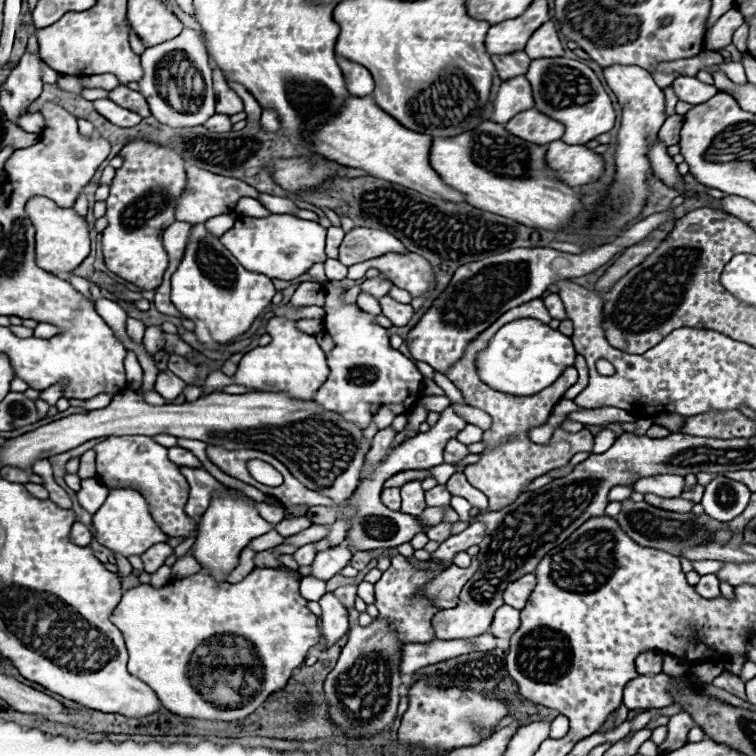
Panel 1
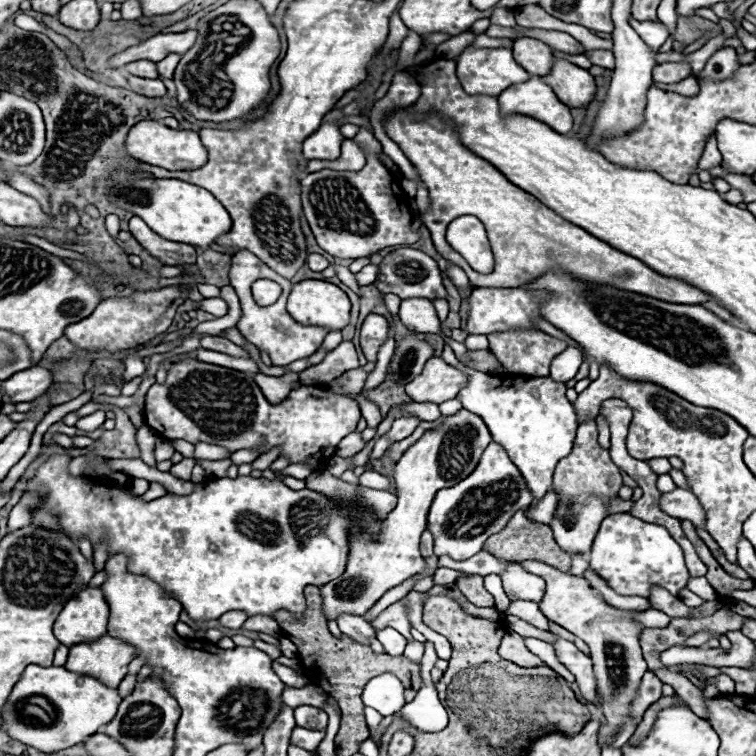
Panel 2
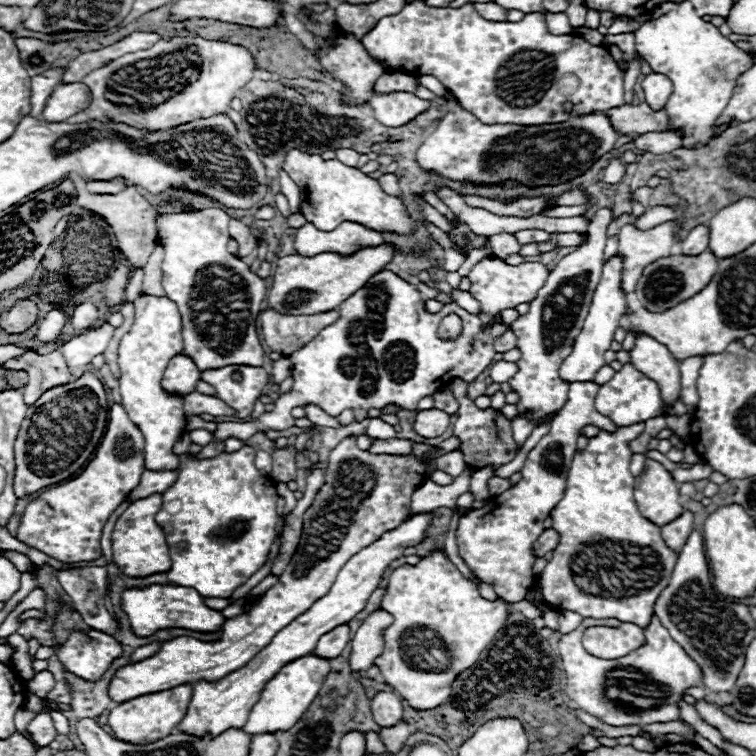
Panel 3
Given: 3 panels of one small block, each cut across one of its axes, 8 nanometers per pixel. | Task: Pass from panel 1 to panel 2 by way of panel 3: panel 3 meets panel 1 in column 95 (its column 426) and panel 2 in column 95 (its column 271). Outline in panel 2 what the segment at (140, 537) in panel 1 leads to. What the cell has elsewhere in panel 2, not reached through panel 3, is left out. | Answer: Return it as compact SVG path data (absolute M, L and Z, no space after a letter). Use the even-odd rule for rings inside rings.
M104 634L96 642L82 642L82 644L72 646L70 654L68 654L66 670L72 670L76 674L88 674L88 676L104 682L104 686L108 686L108 688L118 688L120 682L124 680L126 672L128 672L128 664L134 660L132 652L134 652L132 646Z

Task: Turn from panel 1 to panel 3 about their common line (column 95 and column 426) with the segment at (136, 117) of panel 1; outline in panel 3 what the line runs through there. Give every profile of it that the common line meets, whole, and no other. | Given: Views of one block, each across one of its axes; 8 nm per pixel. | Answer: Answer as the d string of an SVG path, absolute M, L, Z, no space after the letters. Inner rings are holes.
M390 92L390 94L376 94L372 98L372 112L378 122L384 126L402 126L416 118L422 110L426 110L430 100L420 100L410 92Z

